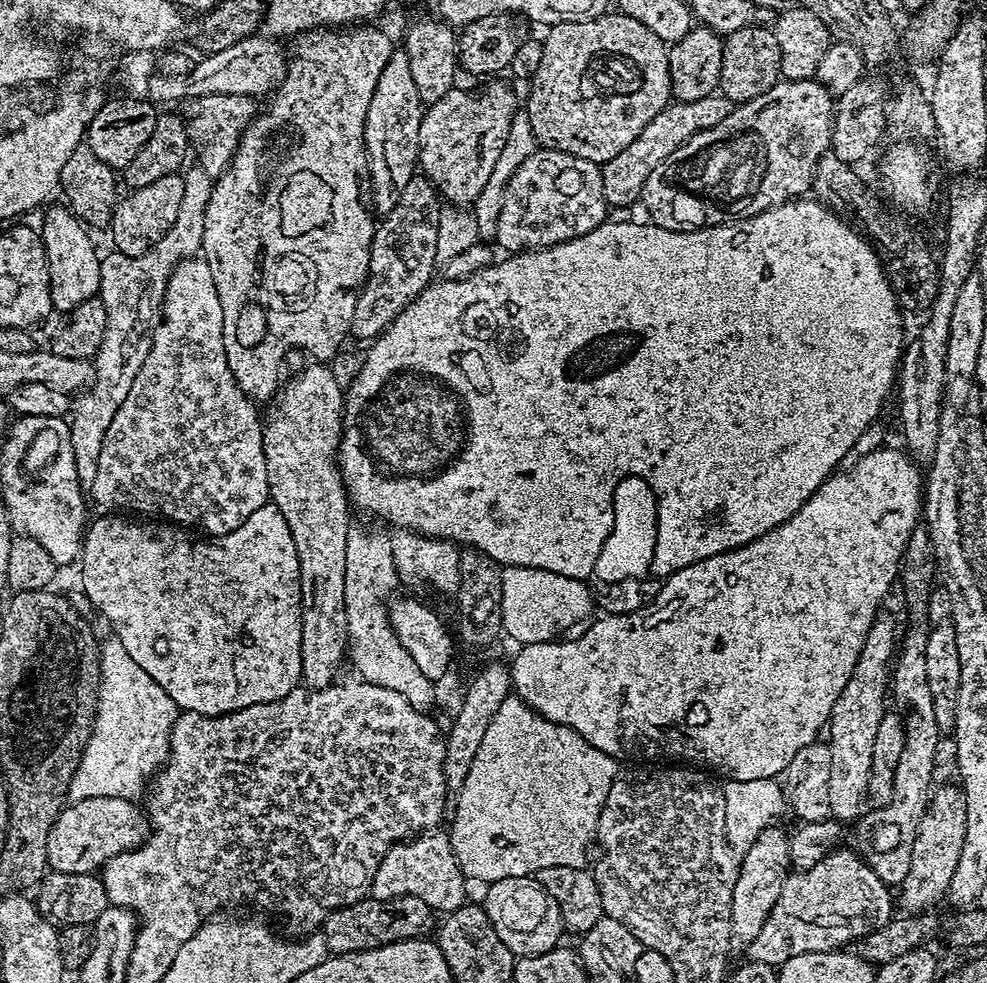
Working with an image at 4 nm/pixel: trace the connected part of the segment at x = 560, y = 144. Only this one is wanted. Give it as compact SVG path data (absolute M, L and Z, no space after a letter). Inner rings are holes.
M596 14L586 20L568 20L561 24L551 25L547 29L548 37L543 37L544 49L542 50L542 62L538 65L538 70L530 79L532 89L528 92L528 105L526 111L532 117L533 136L540 148L553 148L566 154L574 154L578 158L586 158L595 164L604 165L607 160L614 158L614 154L620 154L646 130L646 122L654 118L654 114L661 112L673 99L672 87L670 86L670 66L668 65L668 48L666 44L659 40L651 30L640 21L623 14L616 16L601 16Z

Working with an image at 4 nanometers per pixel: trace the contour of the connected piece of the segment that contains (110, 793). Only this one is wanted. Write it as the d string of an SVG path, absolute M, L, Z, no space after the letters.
M110 636L99 647L100 683L98 698L94 710L90 736L80 753L74 776L70 780L66 796L69 801L80 801L94 797L122 797L135 799L136 794L145 789L146 774L153 775L167 760L169 752L169 738L173 724L179 716L180 709L166 690L154 678L147 674L142 666L135 662L127 653L121 640Z

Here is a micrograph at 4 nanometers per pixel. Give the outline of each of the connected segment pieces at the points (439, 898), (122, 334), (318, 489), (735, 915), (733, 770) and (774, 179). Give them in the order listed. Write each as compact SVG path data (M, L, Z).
M424 834L411 842L393 844L372 879L371 899L377 902L396 902L392 900L413 896L414 899L437 908L440 914L461 908L469 899L467 888L469 885L466 883L464 871L460 869L460 863L454 854L449 837L436 835L440 834Z
M201 170L185 171L183 178L182 206L172 229L140 256L123 256L112 250L100 262L98 295L106 306L106 328L94 357L92 383L71 401L68 426L70 446L74 446L74 466L84 490L92 487L106 430L110 430L110 422L114 414L118 414L118 406L126 402L126 394L130 394L130 386L148 353L149 325L157 319L163 305L170 274L181 260L191 257L195 253L192 251L201 247L204 238L204 215L214 180Z
M312 362L312 365L305 368L304 373L296 380L287 384L277 393L275 402L276 410L271 414L270 420L263 425L263 456L266 458L266 476L268 484L268 493L271 503L278 506L283 517L286 518L287 525L290 526L290 532L294 536L295 549L298 550L299 558L299 576L300 576L300 597L301 597L301 616L303 618L303 640L302 640L302 664L303 674L301 679L303 683L311 689L322 689L331 687L335 681L335 674L347 655L349 649L348 630L346 618L346 600L344 598L344 571L346 569L346 542L347 535L352 527L350 521L350 498L347 494L347 487L342 483L339 475L332 476L328 467L332 464L332 452L334 456L334 442L332 446L332 404L340 400L340 384L332 369L328 368L322 362Z
M769 826L762 834L758 834L755 842L742 854L740 860L740 873L738 882L734 886L734 898L732 899L732 943L736 946L747 946L756 938L772 907L776 905L778 894L782 894L784 879L790 874L790 850L788 849L789 833L783 832L777 826Z
M888 447L876 448L859 457L853 468L845 467L829 476L824 483L815 485L812 497L803 501L791 515L781 519L775 526L753 535L747 542L741 543L740 547L708 556L702 562L694 562L667 577L663 581L664 585L658 588L643 608L617 616L601 615L601 620L593 619L587 625L589 628L577 640L557 638L542 640L537 644L525 643L521 647L524 649L520 652L520 664L524 667L525 674L532 679L531 707L556 723L568 725L598 750L617 758L623 757L623 752L632 752L644 744L648 752L655 748L660 752L668 751L672 755L669 757L707 766L713 773L721 772L728 780L771 780L779 777L790 758L794 758L794 754L798 754L802 746L813 743L819 737L816 735L819 732L821 735L822 729L827 725L834 710L834 702L838 702L846 682L850 682L858 654L862 654L866 634L881 611L880 602L887 596L888 587L897 583L908 539L922 516L921 469L907 451L899 447Z
M813 78L802 81L790 81L781 79L772 89L767 90L761 97L752 101L737 103L729 116L718 126L710 126L710 130L702 130L694 134L670 158L666 158L646 178L646 186L642 197L642 205L648 211L647 219L657 225L658 228L665 228L671 232L692 232L696 228L710 228L714 224L726 224L733 220L744 220L748 216L757 216L760 212L770 210L779 204L785 204L787 200L800 198L813 187L813 176L819 159L832 147L832 127L834 123L834 96L820 80Z

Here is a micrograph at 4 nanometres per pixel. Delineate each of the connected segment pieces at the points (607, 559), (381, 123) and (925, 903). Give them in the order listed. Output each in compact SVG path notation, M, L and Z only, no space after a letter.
M630 476L626 480L628 492L618 496L618 515L614 526L603 543L602 551L595 562L593 575L597 581L609 584L614 581L643 579L656 562L657 506L656 492L641 476Z
M393 49L371 96L364 123L364 147L368 154L369 179L374 184L372 204L382 216L397 205L402 190L416 175L419 165L419 130L424 103L418 92L407 49Z
M954 784L937 785L929 795L928 805L914 834L908 874L898 886L898 902L899 905L901 902L903 911L910 914L925 911L947 895L950 878L953 877L964 842L965 804L961 789Z

